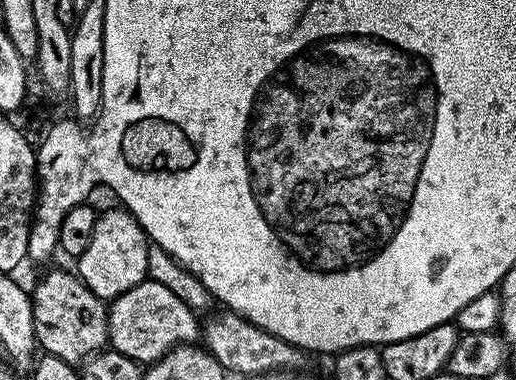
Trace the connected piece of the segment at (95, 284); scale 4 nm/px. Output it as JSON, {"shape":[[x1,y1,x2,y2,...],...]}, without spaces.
{"shape":[[125,208,118,210,101,211,96,220,96,228,92,228,92,241,88,244,88,249,76,259,76,273,82,279,83,284,103,300,113,300,119,298,124,292,136,288,148,278,148,252,151,243,142,230,142,225,130,215,130,211]]}

